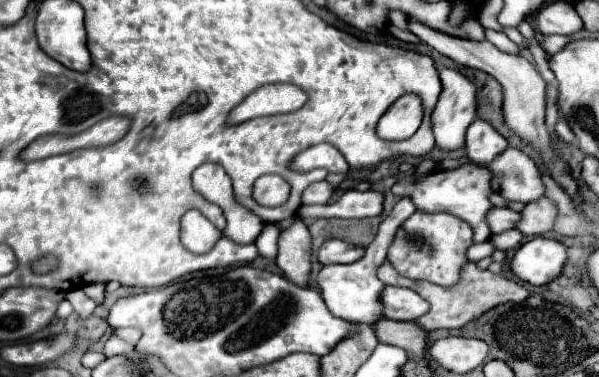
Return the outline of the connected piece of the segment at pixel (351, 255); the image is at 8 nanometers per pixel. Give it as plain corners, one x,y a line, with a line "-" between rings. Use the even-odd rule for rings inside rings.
326,240
318,250
320,264
346,264
356,262
364,256
364,248
354,248
344,240

